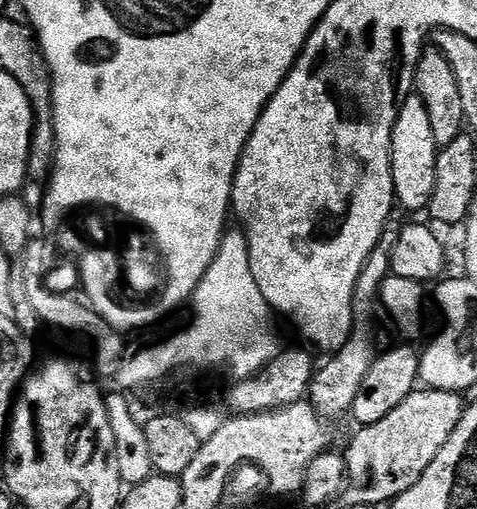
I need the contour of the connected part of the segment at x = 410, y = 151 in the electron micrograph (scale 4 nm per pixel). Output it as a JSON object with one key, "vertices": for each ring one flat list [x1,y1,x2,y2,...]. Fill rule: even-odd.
{"vertices":[[416,92,410,93,410,98,407,98,398,105,389,149,393,197,400,209,402,206,405,210,424,211,435,192,435,164,439,147,431,133,431,116,427,116,427,104,423,104]]}

